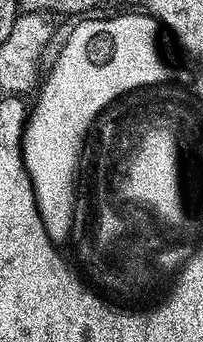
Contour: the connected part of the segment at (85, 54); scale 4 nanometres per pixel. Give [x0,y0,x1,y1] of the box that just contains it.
[22,19,169,243]

